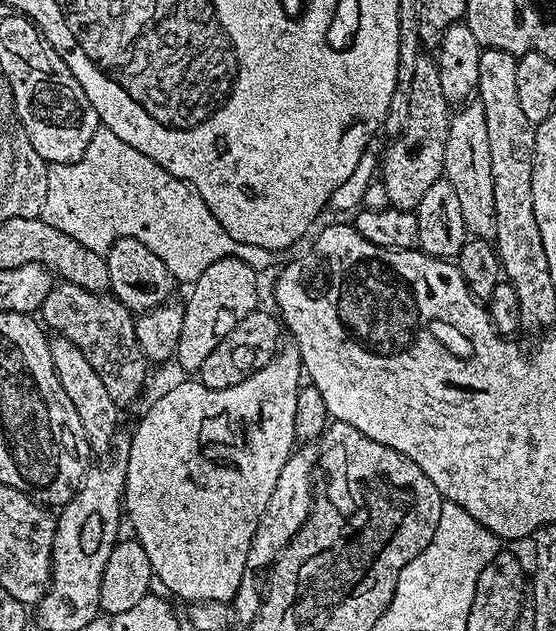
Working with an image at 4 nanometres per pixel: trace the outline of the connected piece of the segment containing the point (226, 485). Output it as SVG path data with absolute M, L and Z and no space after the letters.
M293 343L283 344L274 358L263 369L244 379L244 383L236 383L227 389L209 389L201 380L182 381L174 385L163 397L158 397L150 405L150 410L143 415L130 437L130 454L128 455L128 471L126 472L126 495L124 498L124 513L130 517L130 525L134 528L133 536L144 547L148 555L151 574L167 589L167 594L175 593L183 597L186 603L204 600L218 600L233 602L240 587L241 576L244 575L245 564L248 558L249 544L256 532L257 524L264 515L268 499L275 490L276 479L284 468L284 463L295 448L294 424L296 423L296 399L300 386L304 381L302 360L298 354L298 347Z

